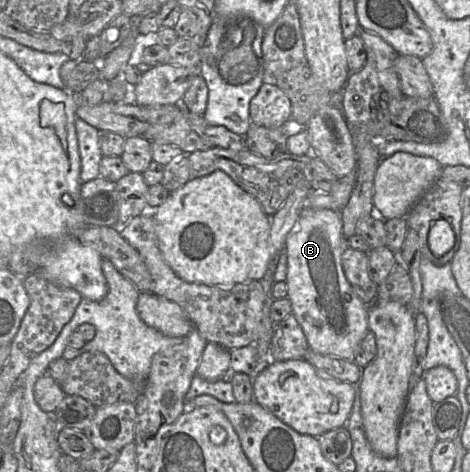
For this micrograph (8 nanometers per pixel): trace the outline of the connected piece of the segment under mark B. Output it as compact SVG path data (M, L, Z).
M305 206L285 244L287 298L310 350L354 362L356 350L369 330L369 307L358 297L345 276L341 259L345 247L340 212Z

